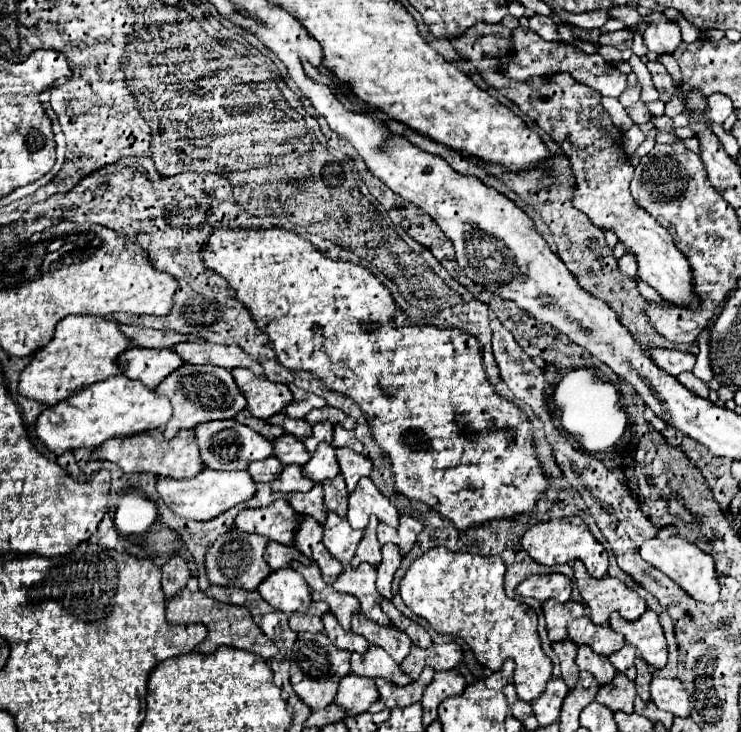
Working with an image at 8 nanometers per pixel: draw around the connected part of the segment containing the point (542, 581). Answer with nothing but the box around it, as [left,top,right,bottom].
[516,573,572,601]

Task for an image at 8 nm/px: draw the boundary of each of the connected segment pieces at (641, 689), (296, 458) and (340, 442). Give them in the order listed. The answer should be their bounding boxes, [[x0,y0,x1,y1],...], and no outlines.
[[634,657,652,699],[272,435,310,465],[332,423,362,451]]

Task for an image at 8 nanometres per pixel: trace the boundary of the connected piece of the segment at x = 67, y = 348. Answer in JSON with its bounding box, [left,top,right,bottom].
[18,315,130,405]

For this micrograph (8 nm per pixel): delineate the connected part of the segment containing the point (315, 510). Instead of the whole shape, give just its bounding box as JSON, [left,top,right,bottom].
[288,483,326,523]

